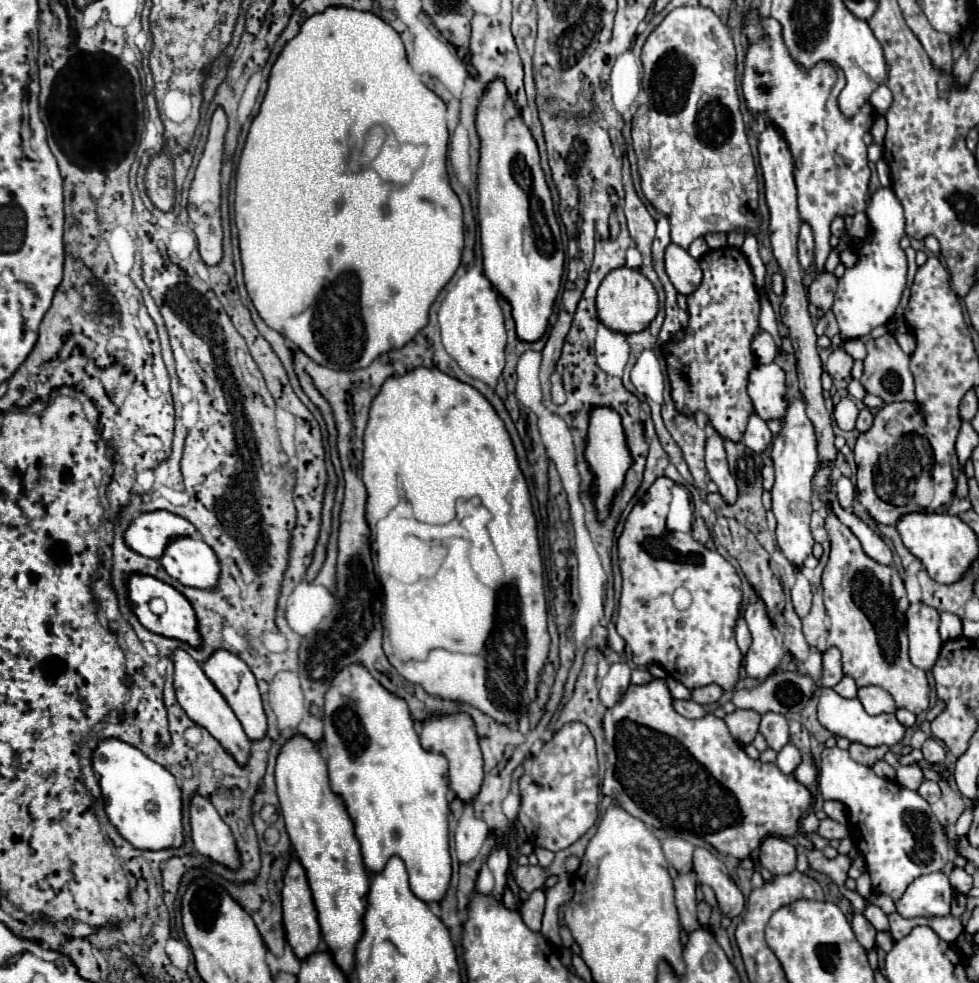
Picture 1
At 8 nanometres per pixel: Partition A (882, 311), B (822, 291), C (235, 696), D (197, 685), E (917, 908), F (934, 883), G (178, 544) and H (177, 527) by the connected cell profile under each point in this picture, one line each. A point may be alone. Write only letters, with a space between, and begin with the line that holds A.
A
B
C
D
E F
G
H

